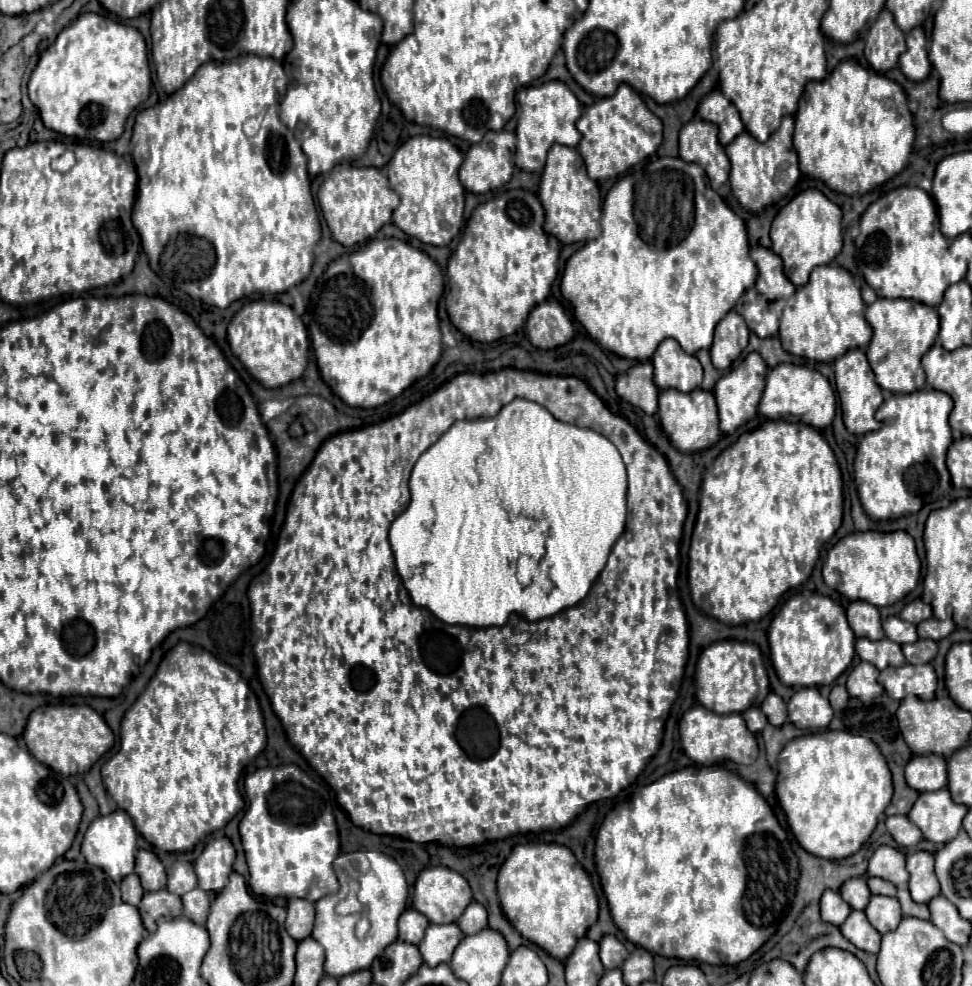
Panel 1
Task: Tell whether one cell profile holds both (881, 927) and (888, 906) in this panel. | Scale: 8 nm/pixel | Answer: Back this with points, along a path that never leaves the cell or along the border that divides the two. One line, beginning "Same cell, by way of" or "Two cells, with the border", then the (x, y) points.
Same cell, by way of (884, 917)

